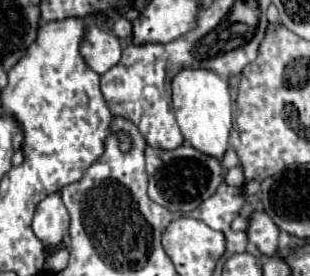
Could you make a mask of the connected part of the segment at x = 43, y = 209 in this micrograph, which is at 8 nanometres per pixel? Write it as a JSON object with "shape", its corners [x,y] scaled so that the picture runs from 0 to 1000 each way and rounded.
{"shape":[[[187,699],[155,707],[116,750],[103,830],[155,917],[181,917],[200,873],[226,851],[226,779]]]}

